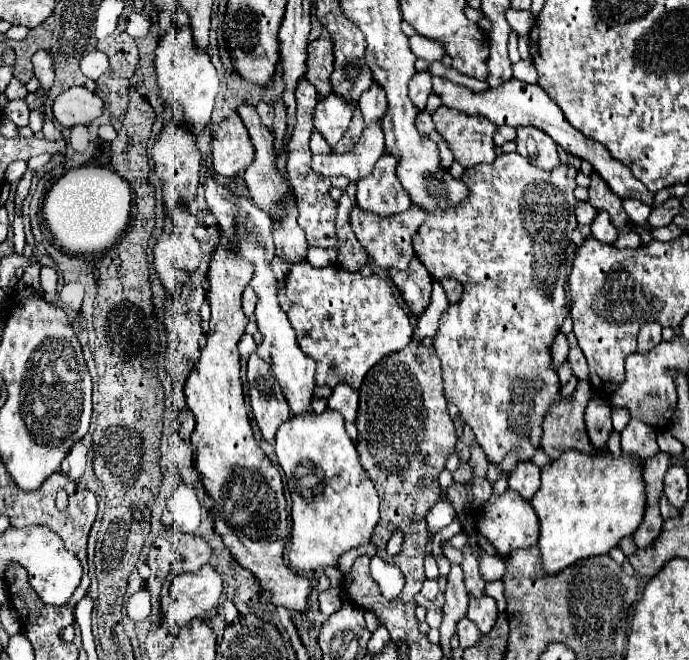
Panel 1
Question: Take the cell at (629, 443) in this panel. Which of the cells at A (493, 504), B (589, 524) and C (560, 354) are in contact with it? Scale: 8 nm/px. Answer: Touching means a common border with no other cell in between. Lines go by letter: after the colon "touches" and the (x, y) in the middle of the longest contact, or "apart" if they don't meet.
A: apart
B: touches (633, 457)
C: apart

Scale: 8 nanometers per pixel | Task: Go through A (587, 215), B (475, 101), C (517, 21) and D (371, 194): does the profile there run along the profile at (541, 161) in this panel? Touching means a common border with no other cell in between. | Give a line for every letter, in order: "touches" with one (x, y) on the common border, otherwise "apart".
A: apart
B: touches (540, 130)
C: apart
D: apart

